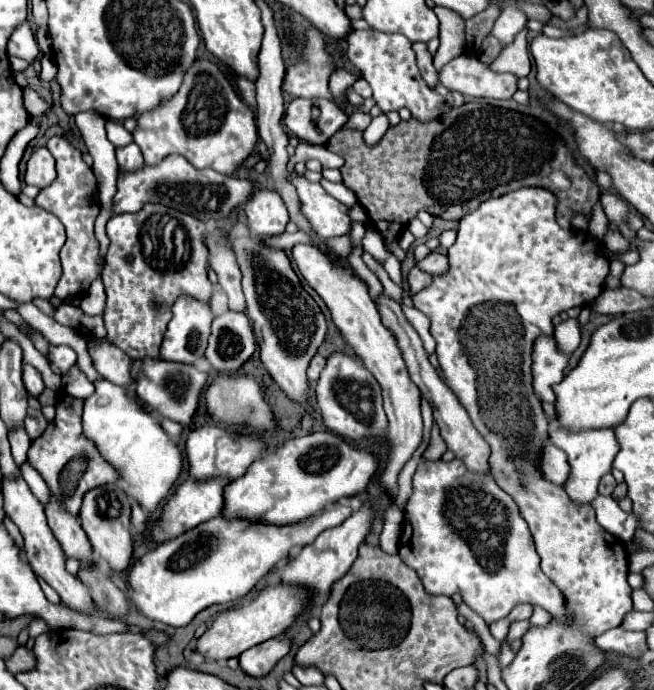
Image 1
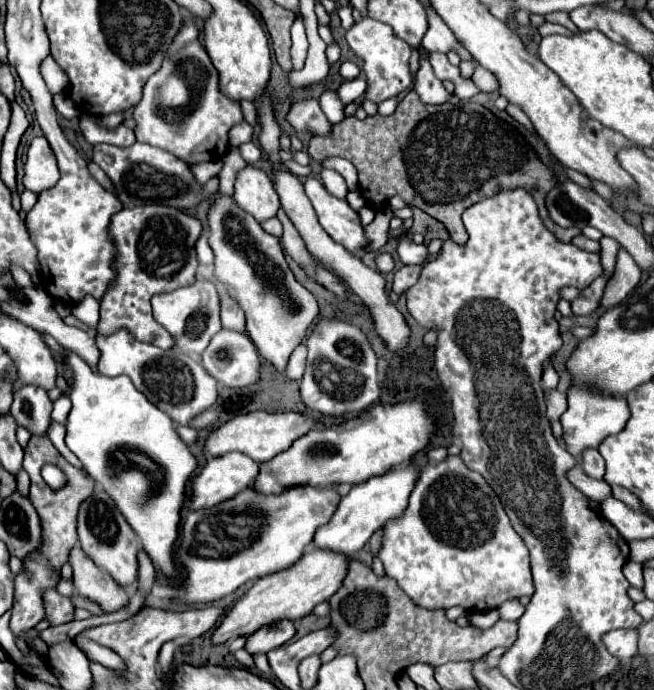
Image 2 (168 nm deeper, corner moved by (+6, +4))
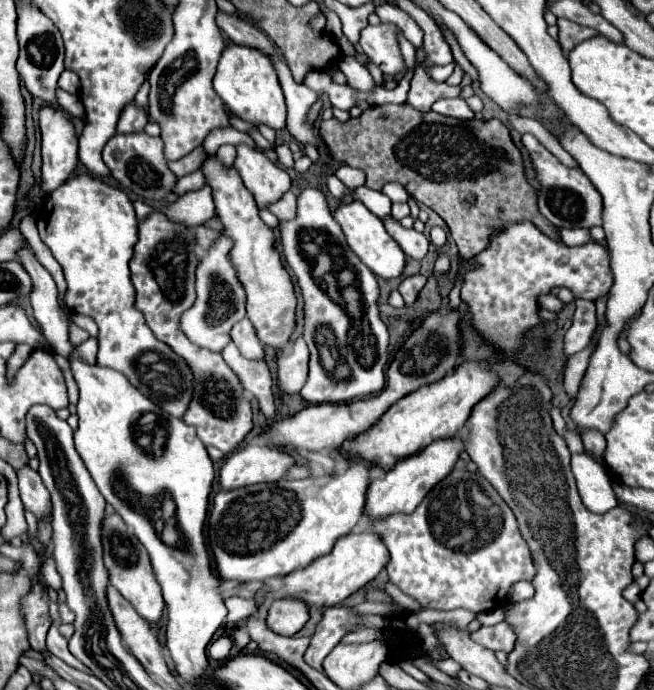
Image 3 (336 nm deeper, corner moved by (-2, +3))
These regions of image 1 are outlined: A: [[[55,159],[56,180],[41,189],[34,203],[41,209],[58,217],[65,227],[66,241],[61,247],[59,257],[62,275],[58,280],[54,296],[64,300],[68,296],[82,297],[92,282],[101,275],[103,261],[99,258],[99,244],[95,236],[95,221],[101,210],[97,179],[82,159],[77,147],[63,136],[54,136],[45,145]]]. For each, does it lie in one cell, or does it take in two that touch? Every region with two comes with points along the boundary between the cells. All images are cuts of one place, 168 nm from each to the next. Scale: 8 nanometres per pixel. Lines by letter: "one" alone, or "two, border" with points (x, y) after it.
A: one

